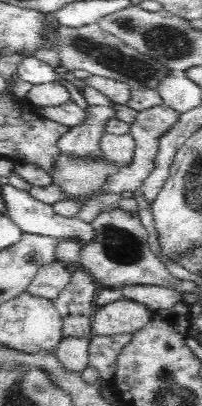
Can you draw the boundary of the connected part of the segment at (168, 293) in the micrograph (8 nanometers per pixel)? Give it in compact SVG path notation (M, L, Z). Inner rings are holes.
M133 284L120 291L125 299L147 305L149 310L171 310L175 304L183 301L181 292L173 288L160 286L150 286L143 284Z

